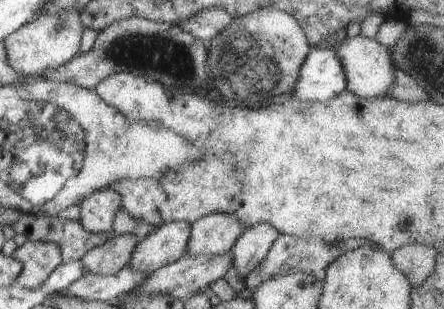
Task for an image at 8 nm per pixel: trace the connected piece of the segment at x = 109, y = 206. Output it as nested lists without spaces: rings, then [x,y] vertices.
[[[111,188],[100,189],[81,200],[81,225],[88,232],[103,232],[113,234],[115,212],[122,207],[122,197],[118,191]]]

